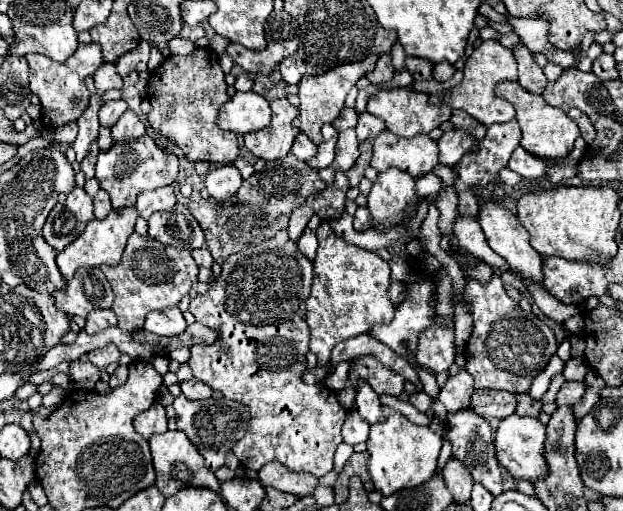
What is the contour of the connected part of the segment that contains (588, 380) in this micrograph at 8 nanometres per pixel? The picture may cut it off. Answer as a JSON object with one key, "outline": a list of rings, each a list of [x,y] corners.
{"outline":[[[589,370],[589,374],[585,376],[585,394],[583,394],[581,402],[577,402],[573,408],[577,420],[583,418],[599,402],[603,388],[605,388],[605,380],[599,374],[595,374],[593,370]]]}

